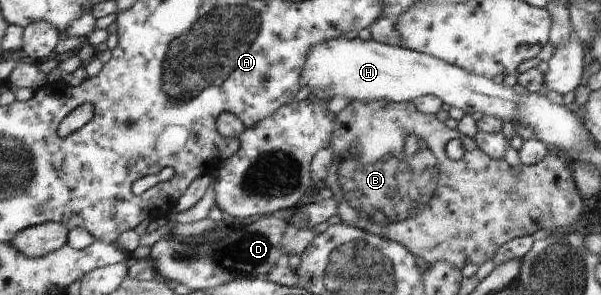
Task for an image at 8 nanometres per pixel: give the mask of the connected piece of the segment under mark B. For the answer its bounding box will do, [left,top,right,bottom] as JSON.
[323,99,584,270]

